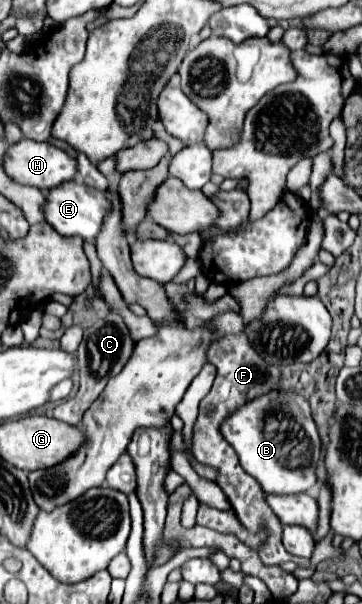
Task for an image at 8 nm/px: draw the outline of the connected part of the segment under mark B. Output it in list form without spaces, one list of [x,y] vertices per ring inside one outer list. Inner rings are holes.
[[[272,390],[268,394],[262,394],[254,400],[248,400],[244,406],[234,410],[230,416],[224,418],[220,424],[220,432],[224,440],[236,450],[242,468],[258,480],[262,490],[268,494],[298,494],[306,492],[310,486],[316,484],[318,476],[318,466],[322,462],[322,446],[320,446],[320,436],[316,430],[316,424],[310,416],[310,404],[306,398],[294,392],[284,392],[284,390]]]

